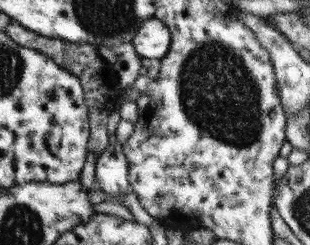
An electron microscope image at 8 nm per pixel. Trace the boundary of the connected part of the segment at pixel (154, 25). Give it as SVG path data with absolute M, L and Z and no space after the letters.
M153 16L141 21L130 43L139 58L160 60L169 51L170 32Z

